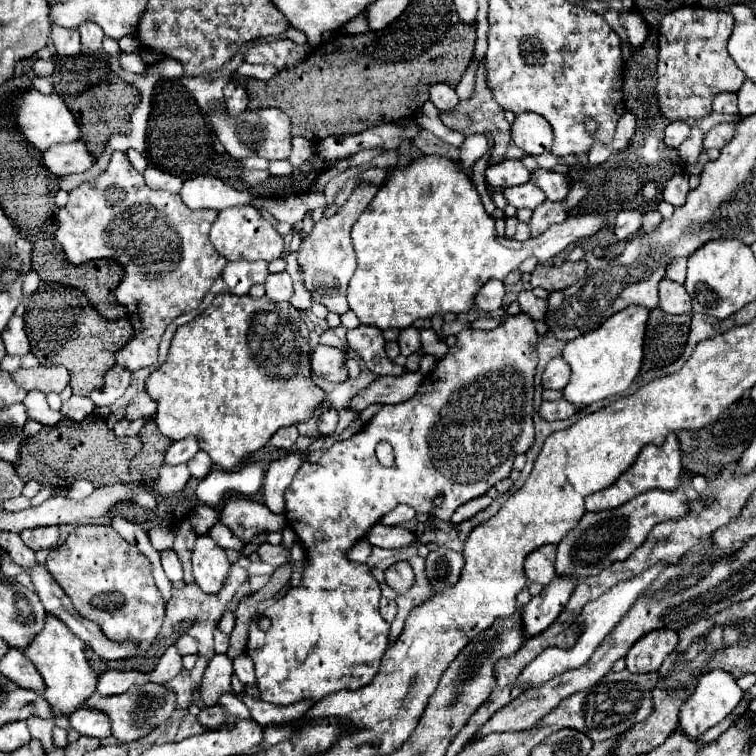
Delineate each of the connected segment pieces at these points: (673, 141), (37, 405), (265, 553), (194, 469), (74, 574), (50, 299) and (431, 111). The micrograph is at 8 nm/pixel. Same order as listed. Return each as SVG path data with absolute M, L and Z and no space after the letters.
M673 121L673 123L669 123L667 129L665 129L665 145L667 147L679 147L687 139L689 129L691 127L685 121Z
M39 391L28 392L23 404L29 415L28 419L37 419L43 425L57 425L61 421L61 417L63 417L59 411L51 411L51 407L47 405L45 395L39 393Z
M263 543L259 545L257 553L261 555L261 559L273 567L281 567L281 565L287 565L289 563L289 549L285 549L283 545L269 545L269 543Z
M199 451L199 455L195 455L195 459L191 459L191 463L189 463L191 476L197 477L199 480L205 478L205 475L211 471L211 465L213 463L211 463L209 455L205 451Z
M79 525L67 541L53 549L47 569L69 595L75 609L95 619L113 641L137 641L143 651L151 647L165 617L165 599L155 587L151 561L131 547L115 529L103 525Z
M45 287L23 301L25 327L31 341L31 353L41 365L63 365L71 373L71 389L75 395L89 395L103 385L105 373L115 365L115 353L131 339L133 325L129 317L115 321L105 319L89 303L89 299L69 287Z
M429 100L425 102L415 119L421 128L427 129L441 140L453 146L462 146L465 140L461 133L447 128L442 123L438 110Z

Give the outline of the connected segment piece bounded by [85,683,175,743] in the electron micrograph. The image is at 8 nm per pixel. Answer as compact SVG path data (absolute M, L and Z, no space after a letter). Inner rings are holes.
M145 683L145 685L133 687L131 691L127 691L123 695L113 695L113 697L103 697L103 695L95 693L85 703L85 707L99 709L99 711L107 713L113 723L113 735L121 743L129 743L129 741L137 741L137 739L145 737L151 729L163 725L171 717L171 713L175 711L175 695L171 691L167 691L163 685Z

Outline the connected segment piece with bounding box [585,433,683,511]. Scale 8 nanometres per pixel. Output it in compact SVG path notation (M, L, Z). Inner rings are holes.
M671 433L667 435L665 443L661 447L657 445L647 445L643 447L641 455L637 457L635 465L621 475L621 479L617 483L613 483L611 487L593 493L585 499L585 509L587 511L607 511L607 509L615 509L623 503L627 503L633 499L635 495L651 491L651 489L661 489L661 491L675 491L679 487L679 475L681 475L681 453L679 453L679 443L677 443L677 435Z

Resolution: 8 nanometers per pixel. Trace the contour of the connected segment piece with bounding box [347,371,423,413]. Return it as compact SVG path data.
M419 371L405 373L401 377L379 377L359 395L355 395L347 407L353 413L361 413L363 409L367 409L373 403L381 403L381 405L403 403L403 401L411 399L411 395L415 395L421 379L423 379L423 375Z

